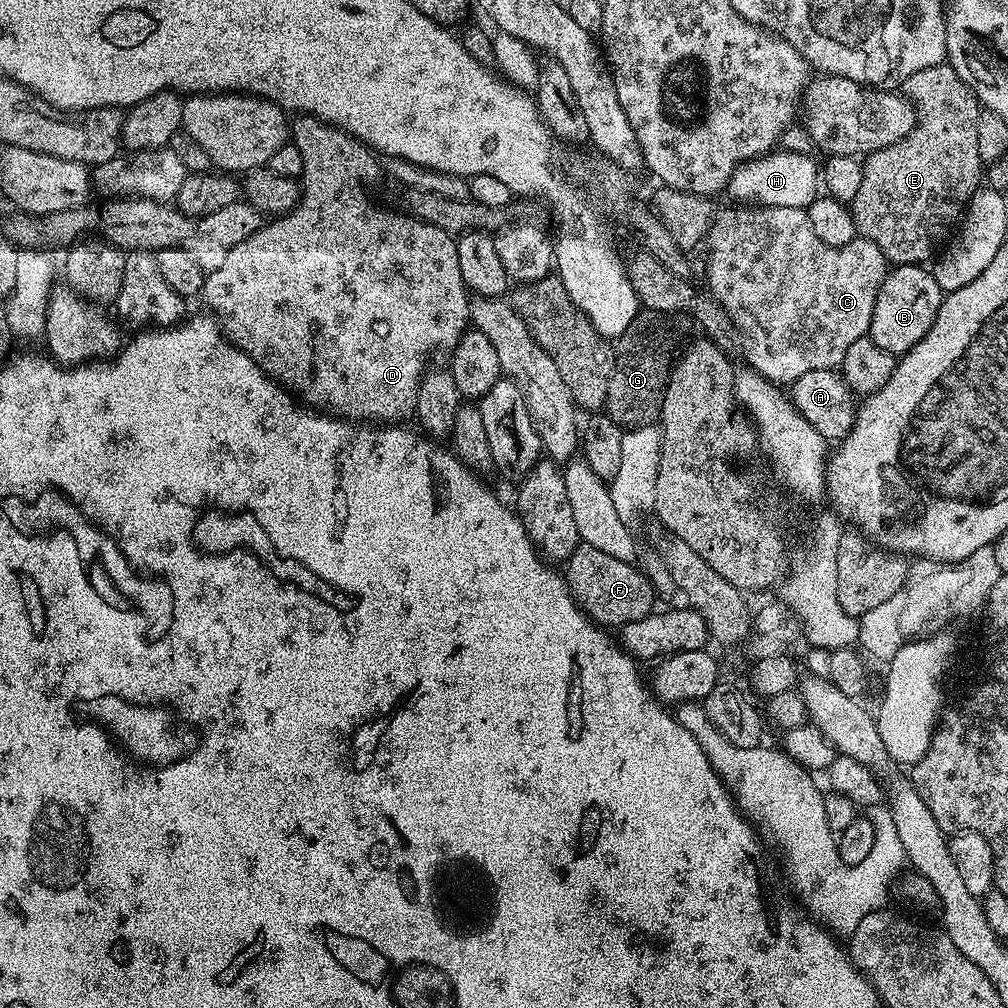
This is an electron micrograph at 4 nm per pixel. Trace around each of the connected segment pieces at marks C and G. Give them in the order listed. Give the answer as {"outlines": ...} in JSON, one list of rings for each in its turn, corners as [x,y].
{"outlines":[[[[731,206],[719,213],[716,219],[712,221],[712,228],[708,231],[706,245],[708,244],[708,278],[706,278],[707,291],[720,301],[722,310],[730,318],[733,328],[738,333],[739,343],[744,343],[744,356],[748,359],[747,367],[751,371],[757,372],[765,380],[772,381],[777,386],[791,386],[802,374],[809,370],[826,370],[827,368],[839,369],[842,358],[846,358],[846,350],[850,350],[850,345],[858,342],[858,338],[868,335],[870,318],[874,314],[874,302],[878,298],[878,290],[882,286],[885,276],[890,271],[890,262],[874,246],[874,242],[857,238],[851,240],[846,246],[835,248],[826,246],[818,234],[810,227],[810,218],[807,211],[803,208],[791,209],[787,206],[770,207],[749,207],[749,206]]],[[[645,308],[637,311],[619,339],[620,368],[616,368],[616,380],[612,380],[612,396],[607,395],[604,403],[610,419],[624,420],[624,424],[635,427],[644,425],[644,420],[651,421],[652,416],[656,416],[656,408],[660,408],[660,392],[664,392],[664,376],[668,376],[668,356],[672,356],[672,348],[676,348],[676,336],[680,336],[680,324],[676,324],[676,320],[668,320],[667,315]]]]}

